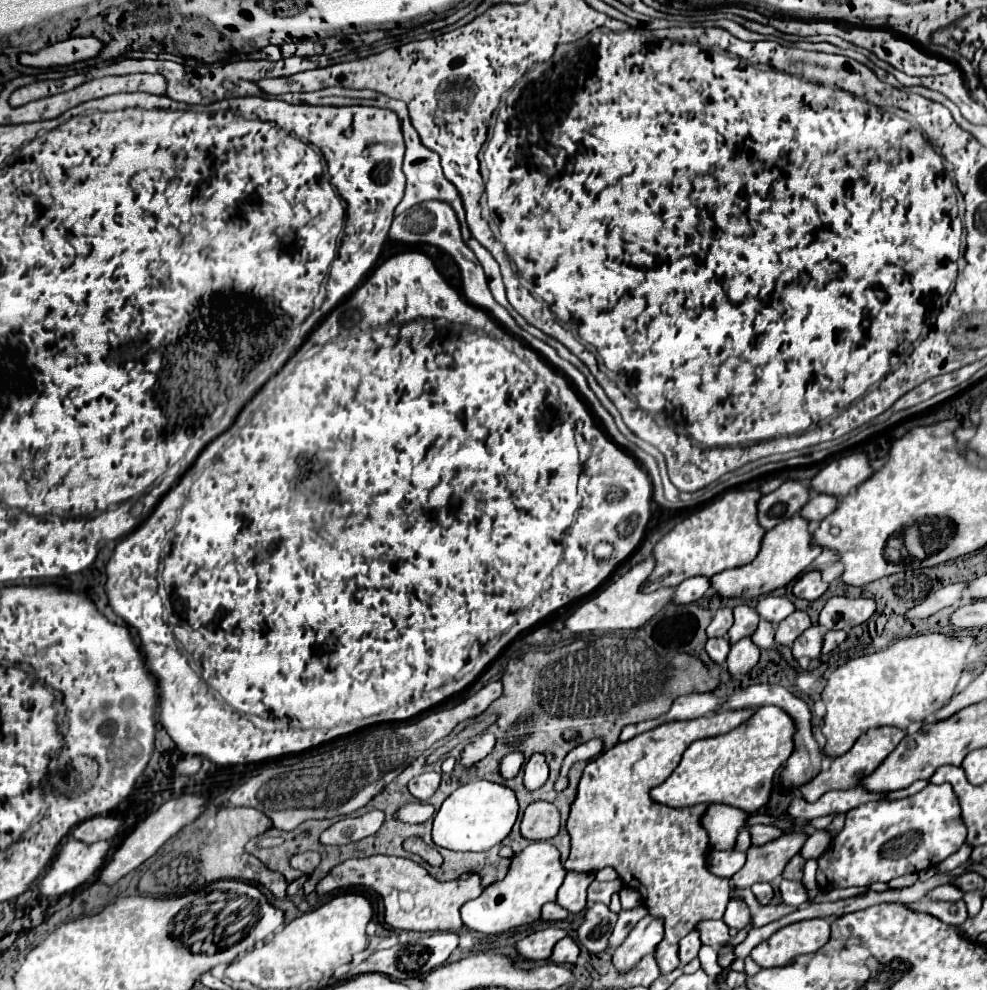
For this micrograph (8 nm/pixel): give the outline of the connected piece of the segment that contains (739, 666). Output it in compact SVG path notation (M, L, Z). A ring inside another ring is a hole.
M750 637L734 643L730 653L728 653L728 661L726 661L726 667L728 667L730 675L750 673L752 667L758 663L758 655L760 655L760 649L752 643Z

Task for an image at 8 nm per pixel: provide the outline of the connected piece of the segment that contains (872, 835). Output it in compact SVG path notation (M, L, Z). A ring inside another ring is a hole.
M950 783L926 785L920 793L906 799L864 803L848 811L846 825L832 839L828 857L818 859L816 881L822 889L866 887L876 881L888 883L890 879L904 873L934 867L958 851L964 841L966 825L960 819L958 797L954 795ZM886 847L894 849L884 851Z

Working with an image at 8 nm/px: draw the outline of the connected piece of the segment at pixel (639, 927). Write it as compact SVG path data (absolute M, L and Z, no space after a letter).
M646 915L636 923L636 927L626 937L626 941L612 951L614 967L620 973L630 971L644 955L656 949L656 945L662 941L662 935L664 935L662 919Z

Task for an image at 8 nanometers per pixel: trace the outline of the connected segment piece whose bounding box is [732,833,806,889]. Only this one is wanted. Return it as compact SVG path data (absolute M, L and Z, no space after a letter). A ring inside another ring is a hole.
M786 833L766 847L750 847L746 865L732 877L736 889L750 887L760 881L774 881L784 865L802 849L806 841L804 833Z

